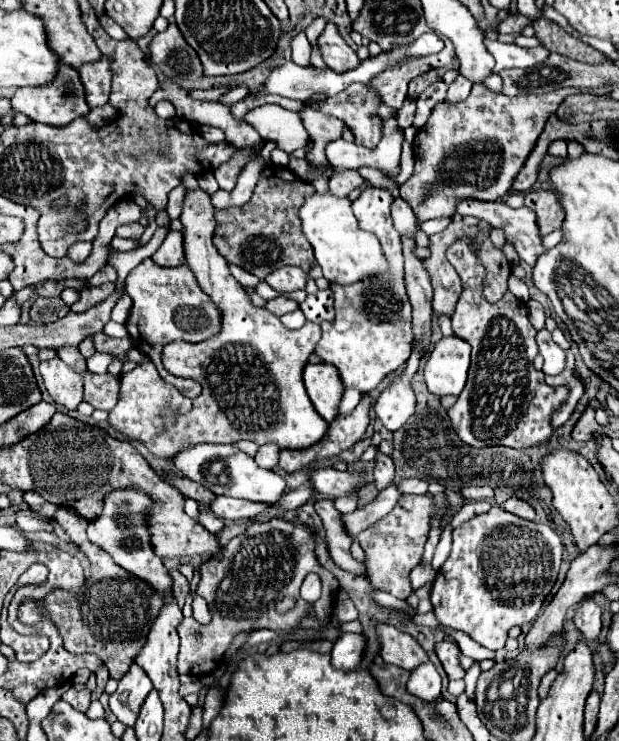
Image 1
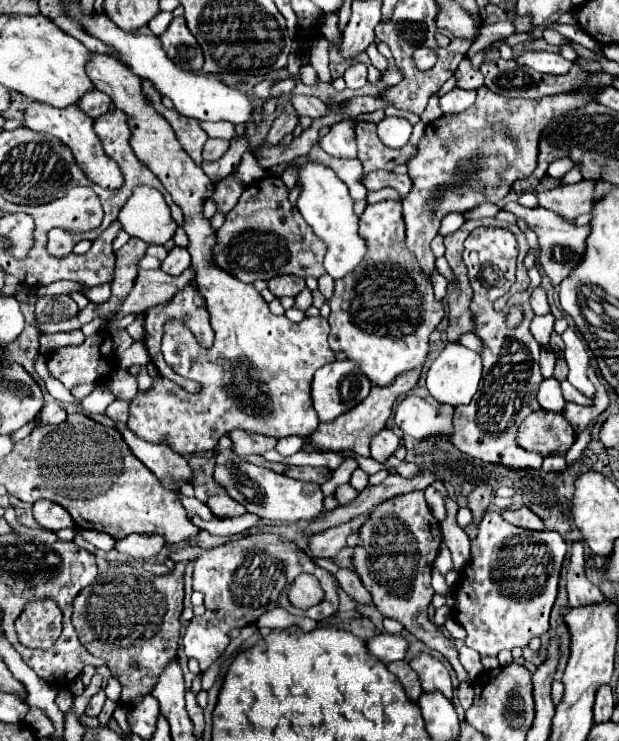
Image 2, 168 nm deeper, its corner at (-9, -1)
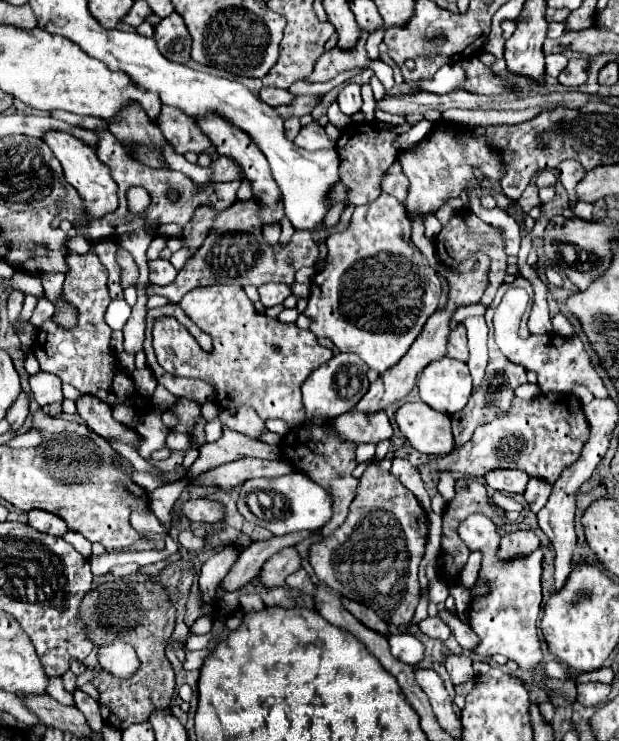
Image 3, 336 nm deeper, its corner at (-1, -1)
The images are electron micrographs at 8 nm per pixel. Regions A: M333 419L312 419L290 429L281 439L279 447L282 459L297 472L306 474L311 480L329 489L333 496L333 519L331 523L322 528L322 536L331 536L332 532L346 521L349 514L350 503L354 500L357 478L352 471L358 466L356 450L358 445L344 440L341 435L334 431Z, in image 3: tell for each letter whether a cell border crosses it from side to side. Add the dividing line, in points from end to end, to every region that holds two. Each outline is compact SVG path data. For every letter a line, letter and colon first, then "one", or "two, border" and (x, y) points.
A: one

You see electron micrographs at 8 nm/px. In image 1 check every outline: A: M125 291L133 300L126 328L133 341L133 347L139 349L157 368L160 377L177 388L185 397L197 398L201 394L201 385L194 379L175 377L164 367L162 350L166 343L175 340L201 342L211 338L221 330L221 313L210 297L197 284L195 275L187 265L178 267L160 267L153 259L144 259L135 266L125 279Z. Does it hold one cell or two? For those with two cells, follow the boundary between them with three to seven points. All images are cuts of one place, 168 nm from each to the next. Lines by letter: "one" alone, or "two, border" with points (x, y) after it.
A: one

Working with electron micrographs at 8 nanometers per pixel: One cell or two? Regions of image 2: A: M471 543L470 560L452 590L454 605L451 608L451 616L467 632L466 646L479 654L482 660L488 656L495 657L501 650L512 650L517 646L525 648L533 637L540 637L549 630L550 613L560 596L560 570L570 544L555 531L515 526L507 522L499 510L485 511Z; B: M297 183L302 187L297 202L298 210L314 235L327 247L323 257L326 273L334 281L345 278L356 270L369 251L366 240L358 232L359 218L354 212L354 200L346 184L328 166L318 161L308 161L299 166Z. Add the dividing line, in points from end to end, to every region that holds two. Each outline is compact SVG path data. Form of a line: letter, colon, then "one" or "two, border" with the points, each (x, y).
A: one
B: one

